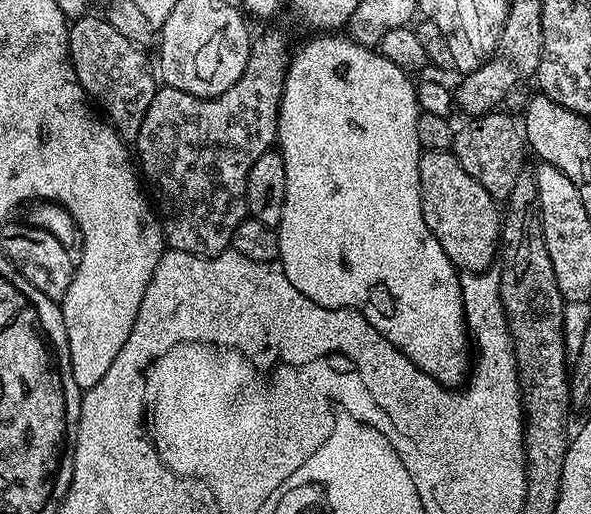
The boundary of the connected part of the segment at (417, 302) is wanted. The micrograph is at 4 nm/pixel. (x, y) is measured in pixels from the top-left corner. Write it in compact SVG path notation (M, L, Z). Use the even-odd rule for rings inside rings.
M323 32L311 36L299 51L290 55L287 74L283 78L283 95L279 105L279 133L277 149L285 160L285 204L281 212L281 220L277 227L279 236L278 265L283 267L285 276L289 276L289 284L297 288L309 300L334 310L350 308L357 311L393 348L397 348L417 368L421 368L429 376L433 376L442 386L458 387L469 374L469 331L467 317L463 315L463 289L459 283L460 275L455 266L445 256L445 248L433 236L429 224L425 224L425 216L421 212L421 188L419 187L419 156L421 147L417 140L417 120L421 113L419 101L415 95L416 83L412 75L406 74L397 64L389 64L385 56L374 49L362 46L350 36L338 38L335 32Z

